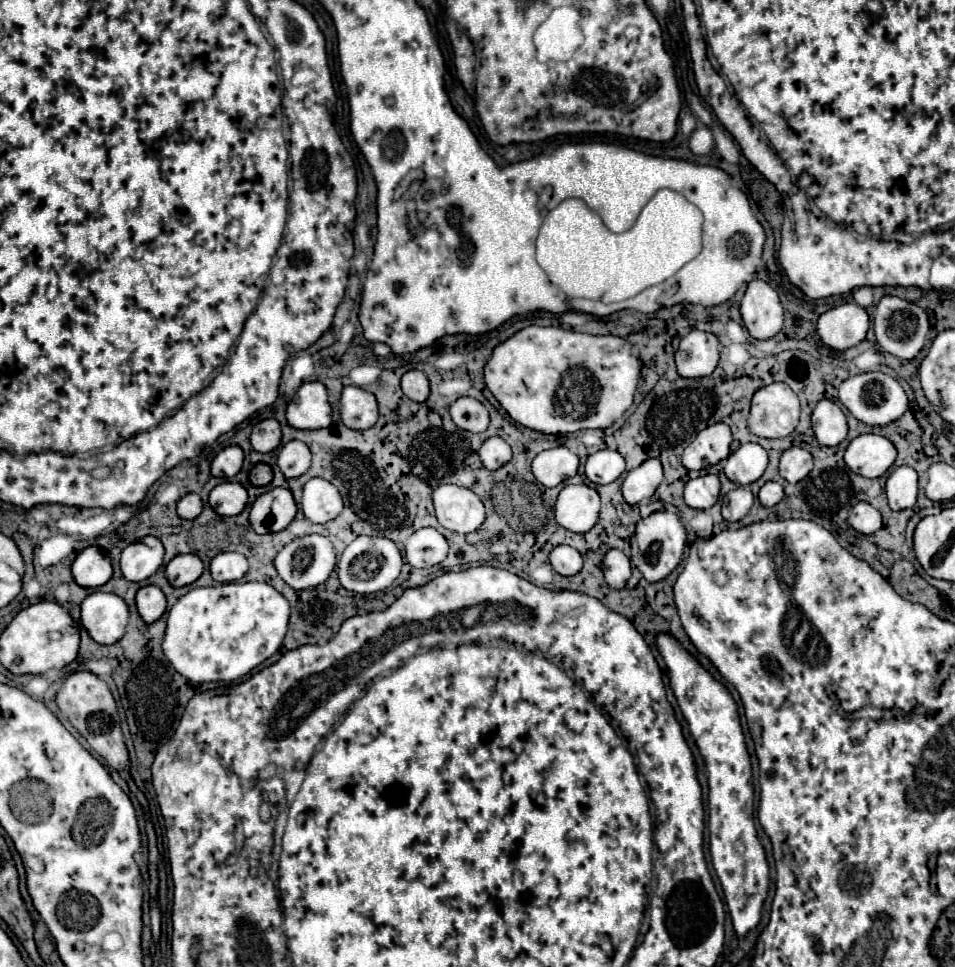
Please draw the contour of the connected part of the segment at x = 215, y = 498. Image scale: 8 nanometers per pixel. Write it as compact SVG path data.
M223 482L209 494L211 508L221 516L237 516L247 504L247 490L237 482Z

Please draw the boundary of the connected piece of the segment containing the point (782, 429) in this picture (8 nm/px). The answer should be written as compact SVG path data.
M783 382L763 386L751 400L749 430L759 438L785 438L799 424L799 398Z

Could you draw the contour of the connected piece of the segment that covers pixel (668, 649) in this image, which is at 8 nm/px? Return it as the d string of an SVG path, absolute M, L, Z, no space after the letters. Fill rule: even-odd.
M657 636L657 650L663 656L671 680L671 688L689 724L689 730L705 758L709 778L709 838L711 858L721 882L725 902L739 938L757 928L763 902L769 892L769 862L763 844L757 838L753 822L753 780L751 760L739 722L737 704L731 692L717 682L673 636Z

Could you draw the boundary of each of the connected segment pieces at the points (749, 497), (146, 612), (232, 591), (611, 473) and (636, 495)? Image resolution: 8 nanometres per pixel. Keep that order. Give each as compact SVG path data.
M735 488L723 498L723 518L727 522L739 522L753 506L753 494L745 488Z
M145 586L137 592L137 610L147 624L157 622L161 618L161 614L165 612L165 606L167 606L167 600L165 600L165 594L161 592L161 588Z
M233 582L215 588L195 588L187 592L169 610L167 632L163 640L163 652L179 674L191 682L233 682L247 676L263 660L273 656L285 638L289 622L289 602L273 586L261 582Z
M599 450L587 458L585 474L595 484L611 484L625 470L625 458L615 450Z
M649 458L625 476L623 486L621 486L623 498L629 504L637 504L645 498L651 498L661 482L663 482L661 462L657 458Z

